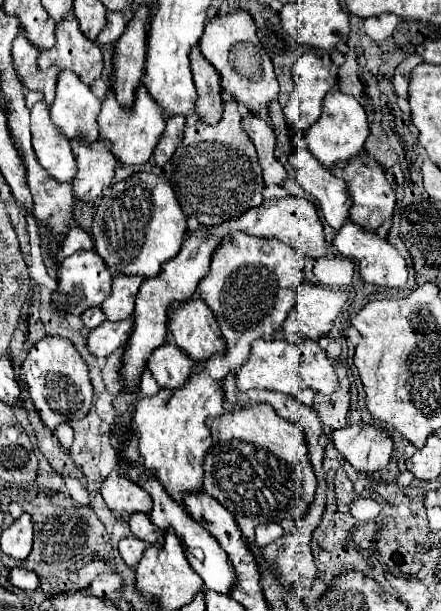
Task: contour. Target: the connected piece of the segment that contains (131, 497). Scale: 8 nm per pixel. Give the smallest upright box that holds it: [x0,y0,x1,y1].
[101,471,151,519]

